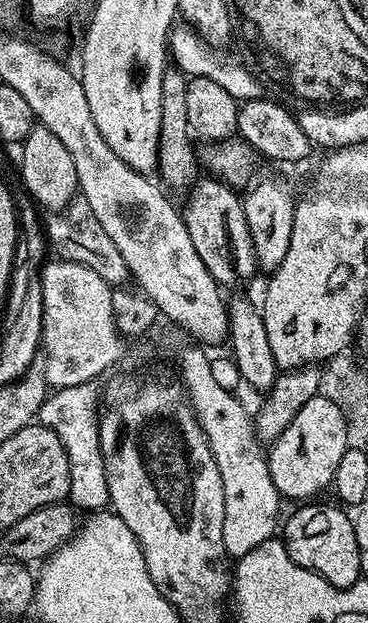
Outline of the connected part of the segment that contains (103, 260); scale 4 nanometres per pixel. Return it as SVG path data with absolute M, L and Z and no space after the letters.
M77 196L73 201L71 201L66 208L63 210L57 210L52 214L49 214L44 221L47 233L47 240L51 245L51 248L56 249L55 253L61 260L80 263L81 266L86 266L90 270L96 272L96 275L100 275L105 282L111 285L111 287L120 287L120 285L126 281L129 282L130 272L127 269L122 255L118 252L114 241L108 236L100 221L94 216L94 211L91 209L88 201L84 199L83 196Z

